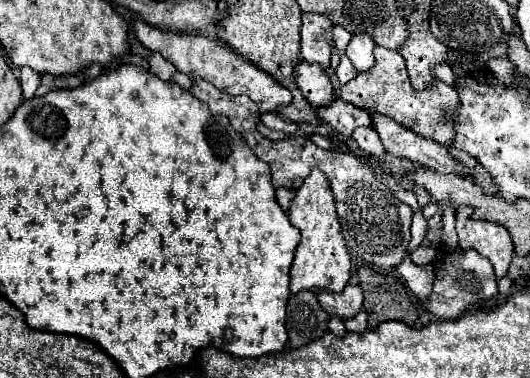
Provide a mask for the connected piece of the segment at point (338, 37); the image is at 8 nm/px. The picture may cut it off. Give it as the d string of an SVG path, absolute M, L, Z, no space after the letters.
M335 26L335 28L333 28L333 44L335 44L335 48L337 48L341 54L345 52L349 40L351 40L351 34L349 34L347 30L343 30L341 26Z

